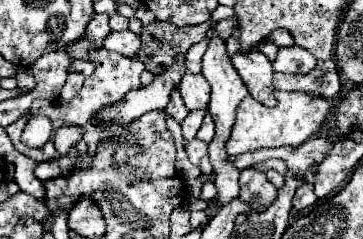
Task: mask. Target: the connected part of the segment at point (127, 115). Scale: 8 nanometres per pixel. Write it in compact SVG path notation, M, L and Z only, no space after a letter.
M180 55L180 59L162 75L158 75L148 87L140 87L136 91L130 91L120 105L110 105L104 107L100 117L102 121L108 123L130 123L138 117L142 117L148 111L156 111L156 109L164 109L172 89L180 83L184 75L184 55Z

